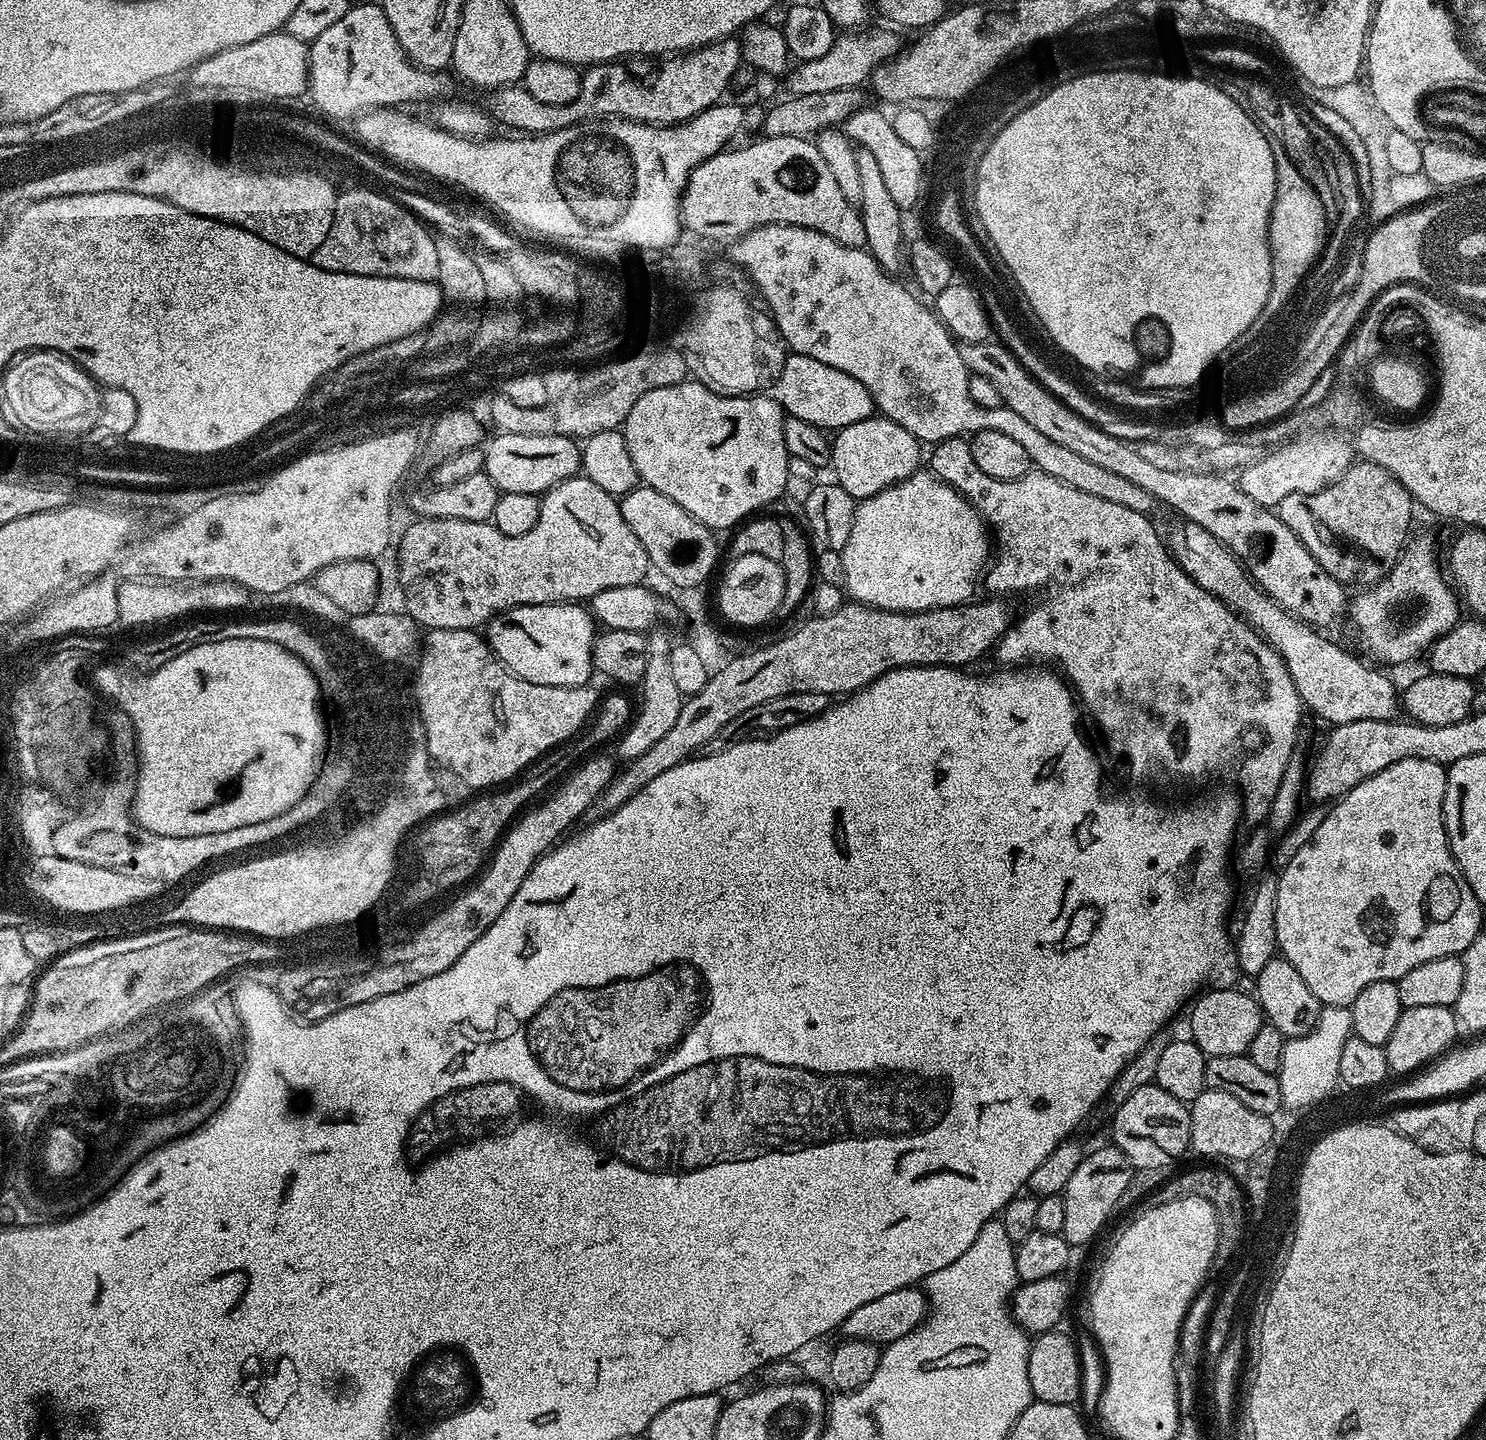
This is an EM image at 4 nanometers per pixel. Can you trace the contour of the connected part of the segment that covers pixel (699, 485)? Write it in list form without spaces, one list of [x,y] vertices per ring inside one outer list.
[[[692,378],[674,386],[662,386],[662,390],[650,390],[650,394],[642,394],[642,398],[638,398],[638,402],[634,402],[634,410],[630,410],[630,414],[622,425],[622,431],[626,438],[626,450],[630,450],[630,459],[634,461],[634,470],[638,470],[641,481],[647,487],[658,490],[662,494],[666,494],[666,498],[678,502],[678,506],[682,506],[682,510],[686,510],[691,516],[698,518],[698,522],[702,522],[708,528],[713,530],[719,530],[719,528],[735,529],[737,525],[749,519],[753,514],[767,509],[776,500],[781,499],[786,492],[784,487],[790,484],[788,475],[789,454],[786,442],[783,441],[783,422],[786,413],[776,399],[771,395],[766,395],[768,394],[727,395],[712,392],[706,385],[697,383]]]

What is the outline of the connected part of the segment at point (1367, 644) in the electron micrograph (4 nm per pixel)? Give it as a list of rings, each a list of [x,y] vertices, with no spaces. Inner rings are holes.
[[[1415,540],[1400,553],[1396,565],[1371,585],[1373,588],[1358,593],[1350,600],[1352,628],[1360,643],[1359,651],[1380,666],[1408,664],[1419,656],[1421,659],[1435,640],[1442,638],[1442,634],[1462,620],[1460,604],[1440,573],[1440,564],[1436,561],[1431,542]]]

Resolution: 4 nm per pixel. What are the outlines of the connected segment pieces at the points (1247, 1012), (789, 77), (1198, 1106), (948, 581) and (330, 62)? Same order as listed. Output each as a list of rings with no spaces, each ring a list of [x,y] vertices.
[[[1239,987],[1212,988],[1195,997],[1188,1016],[1190,1038],[1200,1047],[1205,1057],[1245,1055],[1254,1042],[1254,1034],[1265,1024],[1264,1012],[1255,995],[1239,992]]]
[[[880,28],[877,32],[869,30],[848,30],[837,35],[834,46],[822,54],[822,58],[799,61],[783,77],[782,84],[789,97],[823,94],[832,90],[846,90],[847,88],[859,88],[871,77],[872,71],[881,68],[896,59],[902,51],[902,43],[895,36],[895,31]]]
[[[1205,1087],[1198,1098],[1190,1101],[1192,1125],[1190,1126],[1191,1151],[1200,1156],[1217,1156],[1220,1160],[1247,1162],[1258,1154],[1271,1140],[1272,1121],[1267,1116],[1255,1113],[1223,1090]]]
[[[917,470],[910,478],[857,503],[854,526],[850,526],[850,542],[846,542],[842,555],[846,566],[844,588],[855,603],[869,604],[872,608],[881,608],[891,612],[921,612],[931,608],[954,608],[969,603],[977,595],[975,594],[976,584],[978,588],[978,581],[990,560],[990,536],[979,512],[968,503],[968,499],[954,491],[946,482],[933,476],[931,471]]]
[[[353,3],[340,21],[311,40],[307,91],[310,96],[312,92],[313,102],[336,120],[355,118],[373,108],[408,106],[404,104],[414,100],[436,102],[449,95],[444,74],[419,68],[404,53],[379,3]]]

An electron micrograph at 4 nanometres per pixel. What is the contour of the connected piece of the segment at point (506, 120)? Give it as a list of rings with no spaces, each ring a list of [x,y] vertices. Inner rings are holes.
[[[736,38],[715,40],[705,48],[694,48],[665,59],[649,84],[639,84],[620,62],[593,64],[583,69],[580,78],[580,93],[574,102],[562,106],[550,106],[548,102],[538,102],[534,94],[522,86],[495,89],[486,103],[486,111],[497,125],[505,124],[505,129],[520,134],[539,134],[569,128],[586,120],[606,120],[617,116],[623,120],[633,120],[635,124],[659,124],[671,126],[683,124],[694,118],[702,110],[721,103],[728,83],[742,68],[740,42]]]

